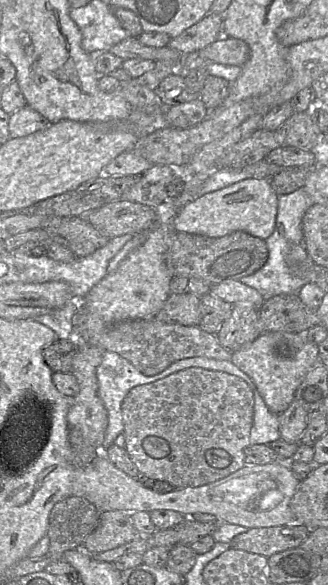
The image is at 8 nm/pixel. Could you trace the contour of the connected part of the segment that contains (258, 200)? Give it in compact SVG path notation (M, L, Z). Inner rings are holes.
M245 179L186 204L174 219L174 231L213 238L246 232L266 240L276 229L278 198L269 179Z

